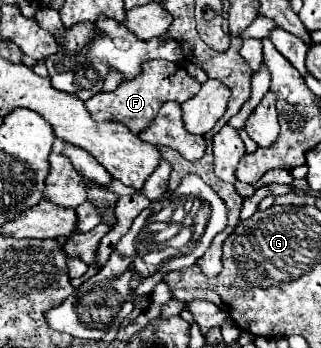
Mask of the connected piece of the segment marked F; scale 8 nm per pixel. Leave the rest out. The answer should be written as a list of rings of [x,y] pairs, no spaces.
[[[146,61],[142,65],[142,73],[136,79],[120,83],[112,93],[104,93],[104,91],[96,93],[94,97],[90,97],[86,101],[86,109],[92,113],[92,117],[96,121],[104,121],[104,119],[122,121],[124,125],[130,127],[130,131],[134,135],[138,135],[146,127],[150,127],[150,123],[154,123],[158,109],[166,101],[184,103],[184,101],[192,99],[200,87],[202,85],[194,77],[190,77],[182,65],[174,65],[170,61]]]

